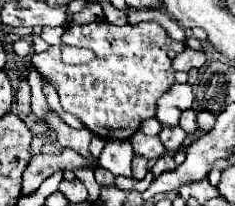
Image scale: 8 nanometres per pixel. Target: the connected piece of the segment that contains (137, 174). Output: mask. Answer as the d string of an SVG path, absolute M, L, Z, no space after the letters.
M136 155L132 159L132 177L134 179L142 179L146 175L146 171L148 171L148 161L144 157L138 157Z

